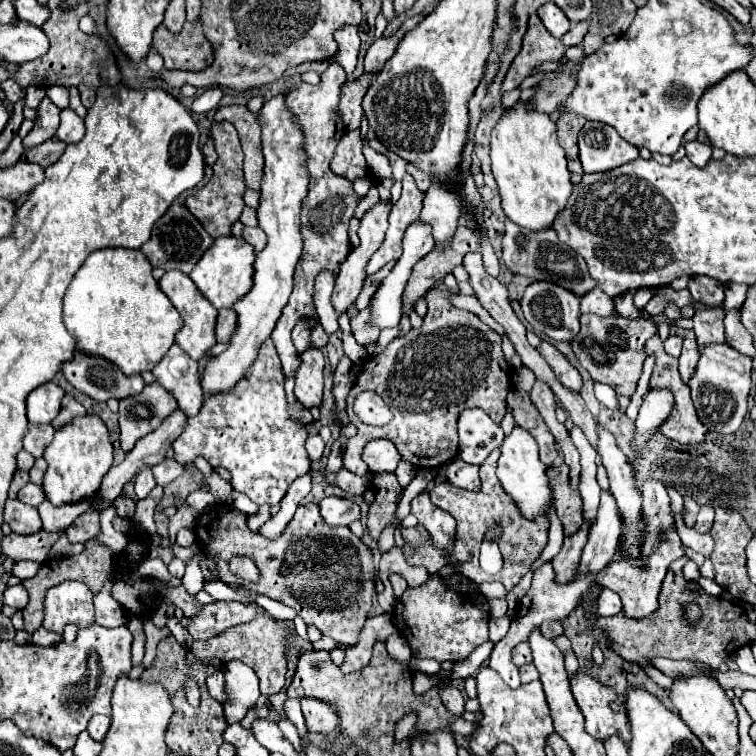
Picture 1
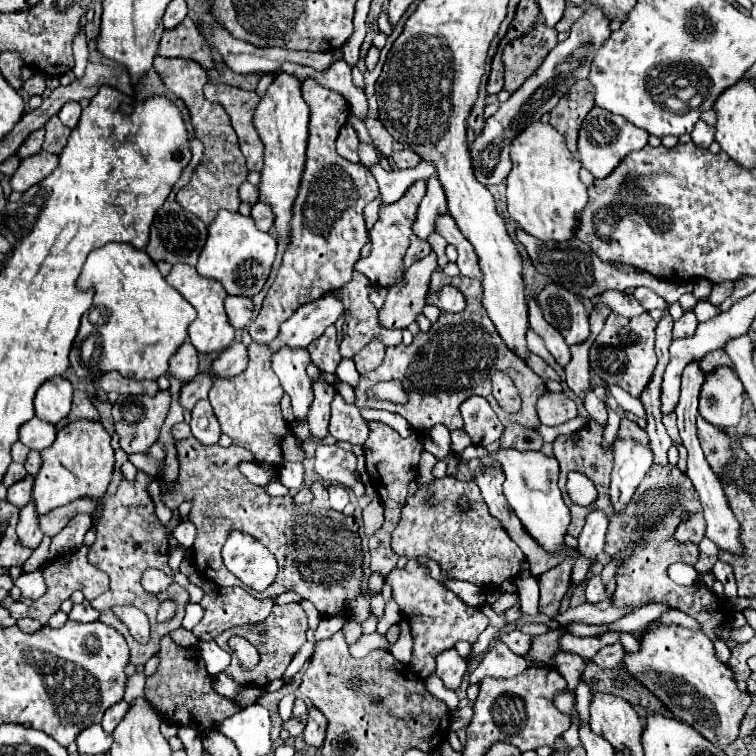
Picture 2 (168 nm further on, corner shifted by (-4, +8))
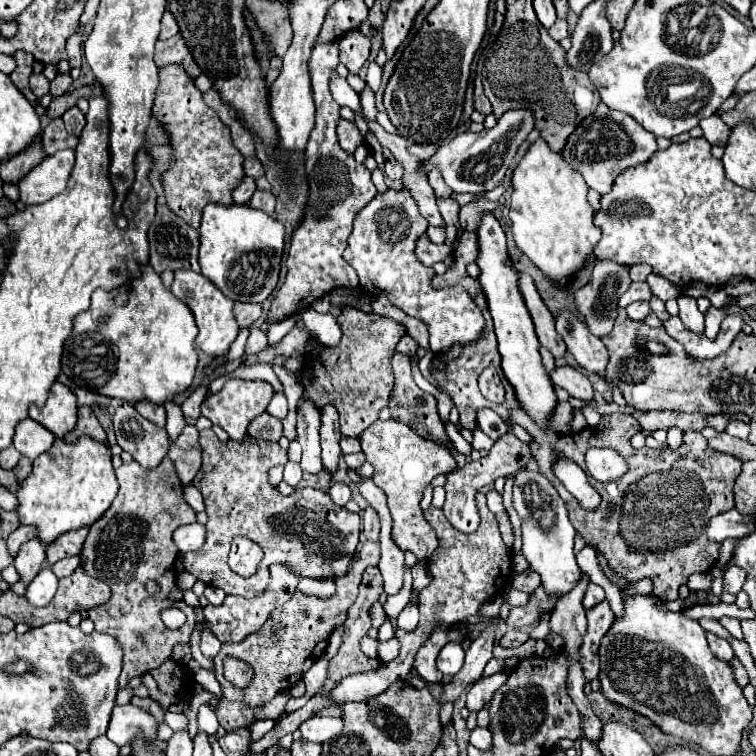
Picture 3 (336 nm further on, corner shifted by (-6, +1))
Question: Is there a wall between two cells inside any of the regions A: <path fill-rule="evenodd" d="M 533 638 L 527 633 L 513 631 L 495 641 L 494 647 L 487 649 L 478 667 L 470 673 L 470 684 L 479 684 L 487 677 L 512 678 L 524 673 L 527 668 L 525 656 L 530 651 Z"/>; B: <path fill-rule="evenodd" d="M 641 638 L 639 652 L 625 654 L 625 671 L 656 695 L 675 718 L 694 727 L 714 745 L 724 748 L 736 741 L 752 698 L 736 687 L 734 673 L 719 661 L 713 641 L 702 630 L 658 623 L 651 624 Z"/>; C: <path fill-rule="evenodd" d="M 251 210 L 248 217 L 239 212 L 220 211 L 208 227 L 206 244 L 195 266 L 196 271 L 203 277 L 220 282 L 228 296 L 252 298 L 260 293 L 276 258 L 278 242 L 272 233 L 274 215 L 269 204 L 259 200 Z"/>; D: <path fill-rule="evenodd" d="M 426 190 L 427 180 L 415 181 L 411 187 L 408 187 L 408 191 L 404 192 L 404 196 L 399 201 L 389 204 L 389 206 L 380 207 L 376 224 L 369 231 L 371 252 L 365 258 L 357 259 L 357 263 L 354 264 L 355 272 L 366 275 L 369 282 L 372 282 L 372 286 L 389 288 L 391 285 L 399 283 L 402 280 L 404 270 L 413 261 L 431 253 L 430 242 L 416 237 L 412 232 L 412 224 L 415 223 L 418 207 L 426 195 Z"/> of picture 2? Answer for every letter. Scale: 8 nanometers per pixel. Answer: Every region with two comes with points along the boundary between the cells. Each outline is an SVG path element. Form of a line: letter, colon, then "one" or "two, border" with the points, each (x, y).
A: two, border (501, 641), (512, 650), (523, 657)
B: one
C: two, border (248, 216), (259, 230), (271, 232)
D: two, border (412, 233), (409, 236), (408, 245), (402, 257), (403, 270)

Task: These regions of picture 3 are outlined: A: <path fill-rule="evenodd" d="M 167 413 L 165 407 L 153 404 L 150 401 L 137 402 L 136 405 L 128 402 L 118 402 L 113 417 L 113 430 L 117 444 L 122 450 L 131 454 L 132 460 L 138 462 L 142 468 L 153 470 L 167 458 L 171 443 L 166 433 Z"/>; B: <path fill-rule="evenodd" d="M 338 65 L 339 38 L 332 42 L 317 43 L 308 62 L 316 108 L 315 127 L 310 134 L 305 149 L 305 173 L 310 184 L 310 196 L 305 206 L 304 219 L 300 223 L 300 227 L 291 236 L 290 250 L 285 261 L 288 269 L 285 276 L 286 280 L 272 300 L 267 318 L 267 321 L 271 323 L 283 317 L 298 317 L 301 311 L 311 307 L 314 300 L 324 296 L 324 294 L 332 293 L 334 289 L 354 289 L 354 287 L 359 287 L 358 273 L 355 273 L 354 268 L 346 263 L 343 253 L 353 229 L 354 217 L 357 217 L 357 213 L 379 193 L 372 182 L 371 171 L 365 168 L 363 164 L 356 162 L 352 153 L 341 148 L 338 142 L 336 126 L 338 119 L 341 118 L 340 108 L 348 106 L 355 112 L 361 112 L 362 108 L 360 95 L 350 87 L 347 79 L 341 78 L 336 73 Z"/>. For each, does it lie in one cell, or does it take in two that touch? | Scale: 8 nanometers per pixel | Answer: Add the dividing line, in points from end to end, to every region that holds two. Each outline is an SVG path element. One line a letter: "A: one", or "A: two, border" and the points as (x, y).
A: two, border (134, 405), (133, 407), (144, 417), (164, 429)
B: two, border (335, 73), (330, 77), (329, 89), (333, 99), (340, 107)

